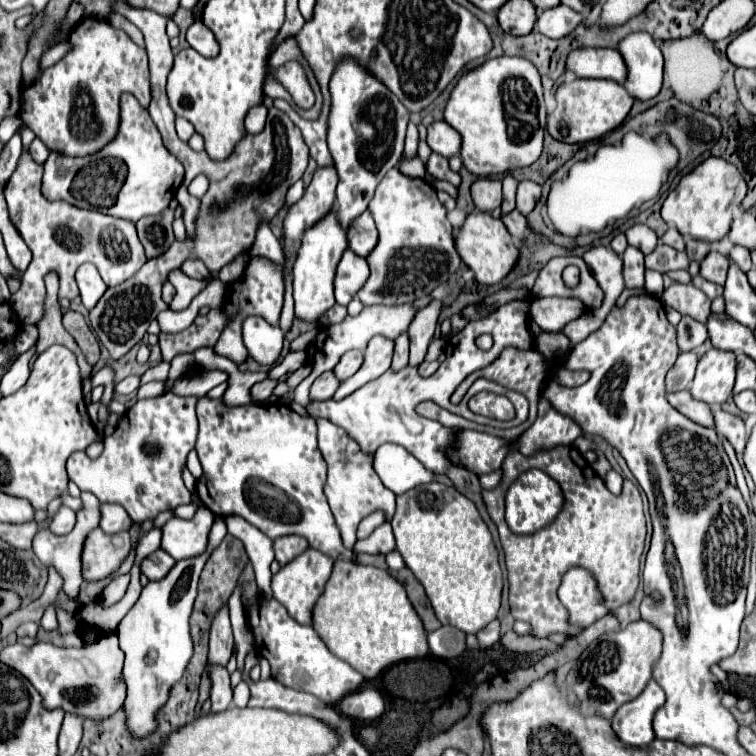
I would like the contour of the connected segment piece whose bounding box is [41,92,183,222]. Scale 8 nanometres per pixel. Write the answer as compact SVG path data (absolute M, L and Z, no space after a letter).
M121 94L119 114L117 136L99 152L81 158L59 152L49 154L43 164L45 172L41 184L41 192L47 200L65 200L79 208L99 210L129 222L159 214L169 206L183 182L183 164L163 146L157 126L151 124L149 112L145 112L133 94Z

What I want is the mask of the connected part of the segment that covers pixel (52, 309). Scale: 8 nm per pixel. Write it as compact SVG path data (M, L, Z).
M51 274L47 280L47 302L45 302L45 318L37 324L39 328L39 342L37 342L37 352L47 350L53 344L63 344L75 354L83 354L69 334L67 340L67 330L61 324L61 312L59 312L58 302L59 280L57 274Z

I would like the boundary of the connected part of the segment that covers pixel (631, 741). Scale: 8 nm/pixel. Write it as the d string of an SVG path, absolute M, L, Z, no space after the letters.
M651 678L645 690L631 702L623 704L611 724L619 740L623 740L629 746L647 746L653 738L653 716L655 712L665 704L665 692L663 688Z

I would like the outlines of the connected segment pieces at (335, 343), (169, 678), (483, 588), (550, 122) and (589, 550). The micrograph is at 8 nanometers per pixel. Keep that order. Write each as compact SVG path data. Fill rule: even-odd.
M401 304L401 306L365 306L361 310L361 314L353 316L345 316L343 322L321 328L321 336L317 336L309 346L307 346L307 364L311 364L311 374L294 389L293 401L299 406L307 406L311 402L309 398L309 386L313 384L313 380L325 372L325 370L333 370L333 366L337 364L337 360L341 358L341 354L349 352L349 350L365 350L369 340L373 336L385 336L389 340L395 340L401 332L405 332L411 324L415 316L415 310L411 304Z
M219 520L209 530L209 548L201 556L179 560L163 580L149 582L139 600L127 612L117 628L119 646L125 654L123 678L127 684L127 724L135 738L143 738L145 734L157 728L155 714L165 704L169 696L169 688L183 676L189 658L193 656L193 642L189 634L189 616L193 610L193 602L197 596L197 580L209 558L209 554L217 548L217 544L225 538L227 526Z
M439 482L421 484L397 496L397 512L391 526L405 566L423 584L443 626L449 624L461 632L475 634L497 618L503 588L497 548L469 498Z
M577 78L573 82L563 82L555 92L557 108L547 118L547 132L567 144L583 144L587 140L601 138L605 132L615 130L633 106L633 98L625 92L625 88L613 80L583 80Z
M515 446L511 452L505 456L505 462L501 466L501 482L493 490L483 490L483 504L495 522L501 538L501 546L505 552L505 566L507 566L507 580L509 580L509 610L515 620L523 620L531 626L529 634L533 638L549 638L551 634L561 634L566 638L577 636L580 630L568 623L568 610L559 602L557 598L557 588L559 588L559 578L563 572L567 572L571 567L583 567L592 572L598 581L598 587L603 595L604 604L610 610L614 610L625 603L631 601L639 586L639 558L643 554L643 544L645 544L645 516L643 516L643 502L639 496L637 486L631 480L623 482L623 490L619 496L611 494L605 486L605 482L593 472L591 464L583 458L583 454L573 448L573 446L555 446L549 450L535 452L531 456L523 456ZM539 468L545 474L549 474L555 482L559 482L563 490L563 508L557 514L557 520L553 520L549 526L541 528L541 532L535 534L513 534L509 526L505 524L505 492L509 486L527 470Z

